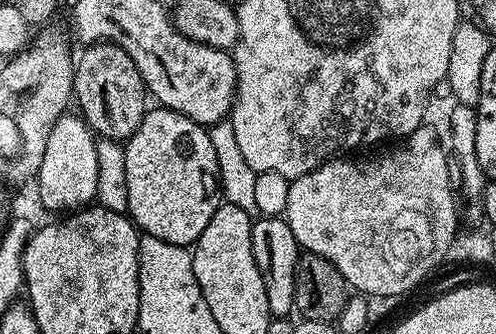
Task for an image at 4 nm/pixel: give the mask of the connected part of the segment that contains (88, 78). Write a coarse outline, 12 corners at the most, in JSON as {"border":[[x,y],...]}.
{"border":[[92,42],[73,99],[94,134],[124,142],[147,92],[122,47]]}

